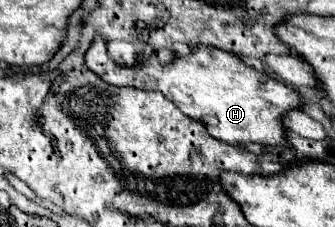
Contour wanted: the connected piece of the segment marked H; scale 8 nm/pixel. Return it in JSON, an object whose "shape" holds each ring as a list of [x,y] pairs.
{"shape":[[[97,36],[93,46],[89,48],[89,52],[85,54],[85,62],[93,72],[97,72],[97,76],[101,76],[105,82],[109,82],[113,86],[133,86],[133,88],[141,88],[141,90],[163,92],[171,102],[175,102],[175,106],[181,112],[185,112],[187,116],[203,122],[213,138],[223,140],[223,142],[233,144],[233,146],[259,142],[263,146],[285,146],[287,148],[289,142],[287,142],[287,130],[283,126],[283,116],[291,110],[301,108],[301,98],[293,88],[289,88],[283,82],[267,76],[261,70],[255,70],[255,68],[247,66],[233,52],[225,52],[225,50],[219,50],[219,48],[195,46],[193,54],[177,56],[173,60],[173,64],[169,64],[169,66],[161,66],[157,56],[153,54],[153,56],[149,56],[149,60],[139,62],[137,68],[123,68],[123,66],[117,66],[117,64],[111,62],[111,58],[107,56],[107,42]]]}

